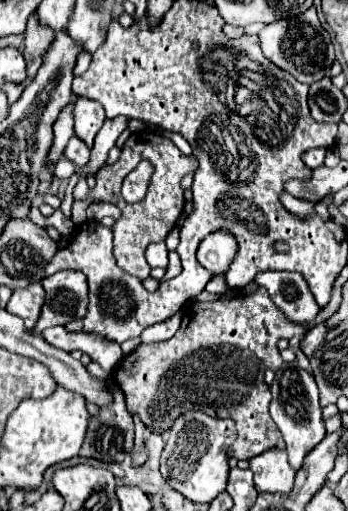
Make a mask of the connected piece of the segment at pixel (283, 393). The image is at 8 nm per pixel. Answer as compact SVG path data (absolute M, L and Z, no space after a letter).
M290 362L290 364L282 364L282 368L276 372L276 378L270 390L272 390L270 416L286 440L286 452L288 452L290 466L298 470L302 466L306 452L310 452L326 434L324 420L322 420L322 408L318 402L316 382L306 370L298 366L298 362Z

